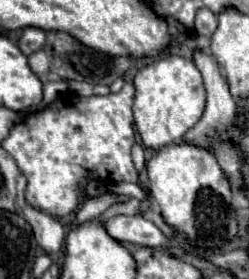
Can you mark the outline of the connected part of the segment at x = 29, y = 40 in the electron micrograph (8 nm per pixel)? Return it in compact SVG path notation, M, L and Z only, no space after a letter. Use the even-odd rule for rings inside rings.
M26 27L20 41L18 41L18 47L24 55L32 55L44 47L44 41L46 41L46 33L42 29Z

